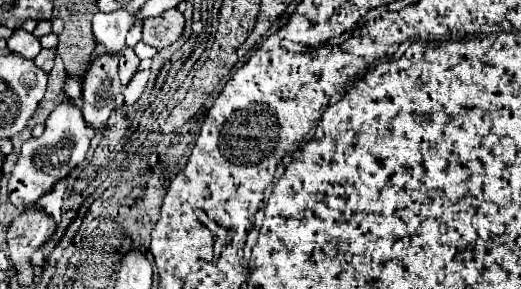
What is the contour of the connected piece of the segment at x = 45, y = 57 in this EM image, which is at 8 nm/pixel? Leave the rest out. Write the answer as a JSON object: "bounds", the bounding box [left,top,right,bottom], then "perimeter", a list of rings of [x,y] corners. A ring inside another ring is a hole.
{"bounds":[34,50,56,74],"perimeter":[[[40,50],[40,54],[34,58],[36,66],[40,70],[44,70],[44,74],[50,74],[50,70],[54,66],[54,56],[56,56],[56,50]]]}

